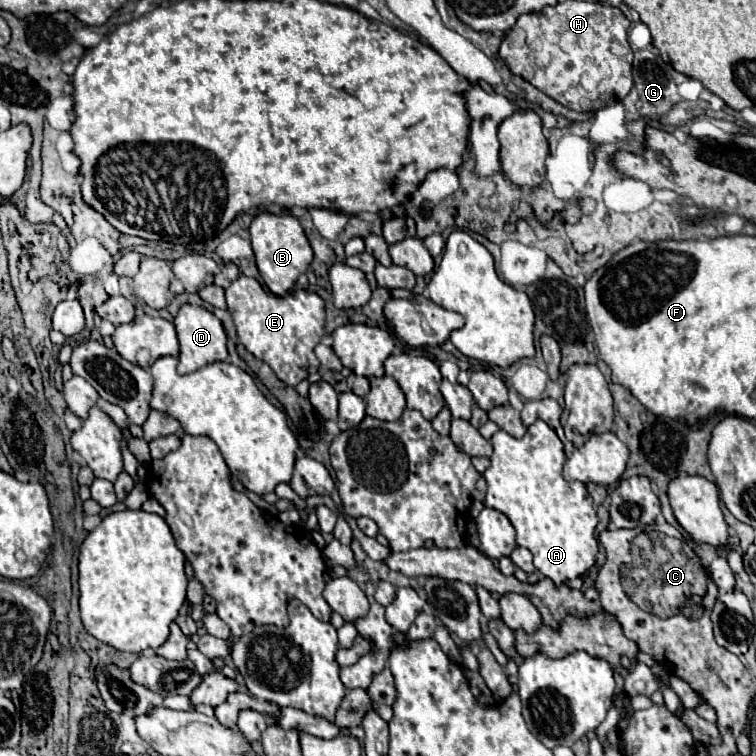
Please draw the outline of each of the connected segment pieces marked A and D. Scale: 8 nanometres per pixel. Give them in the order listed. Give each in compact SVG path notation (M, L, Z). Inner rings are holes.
M537 420L529 426L527 434L523 438L513 438L505 430L499 430L491 438L493 454L491 454L491 466L483 472L487 480L487 498L485 506L495 508L503 512L511 524L517 530L517 544L531 550L535 568L551 578L557 586L561 586L567 580L573 580L587 572L595 564L595 556L599 550L597 538L595 538L595 526L597 526L597 514L593 508L593 500L585 488L583 482L567 482L561 472L565 464L565 452L563 442L555 434L551 426L547 426L543 420Z
M183 304L179 314L175 316L175 328L177 328L177 336L179 336L179 344L181 344L181 354L179 354L179 366L177 372L179 374L189 374L195 372L211 362L217 360L229 360L229 352L227 352L227 336L223 330L221 320L209 312L203 306L193 306L193 304Z

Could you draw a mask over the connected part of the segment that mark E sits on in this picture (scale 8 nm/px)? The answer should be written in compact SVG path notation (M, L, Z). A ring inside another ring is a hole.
M239 276L225 290L227 308L237 326L239 342L261 362L269 364L279 380L287 386L297 386L311 372L319 370L319 360L313 348L325 334L325 302L307 290L293 290L285 296L275 296L249 276Z

